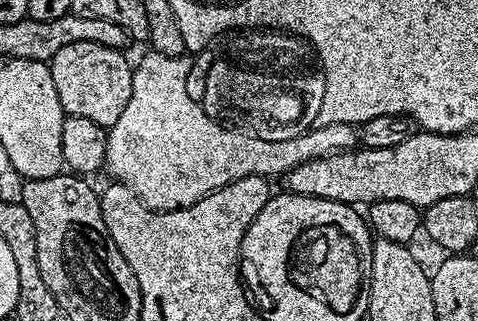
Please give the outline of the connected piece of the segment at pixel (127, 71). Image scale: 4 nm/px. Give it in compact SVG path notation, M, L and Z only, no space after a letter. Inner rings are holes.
M69 43L69 47L61 47L49 64L64 114L93 119L93 123L104 127L117 123L133 95L133 65L127 62L127 55L122 49L101 47L101 43Z

